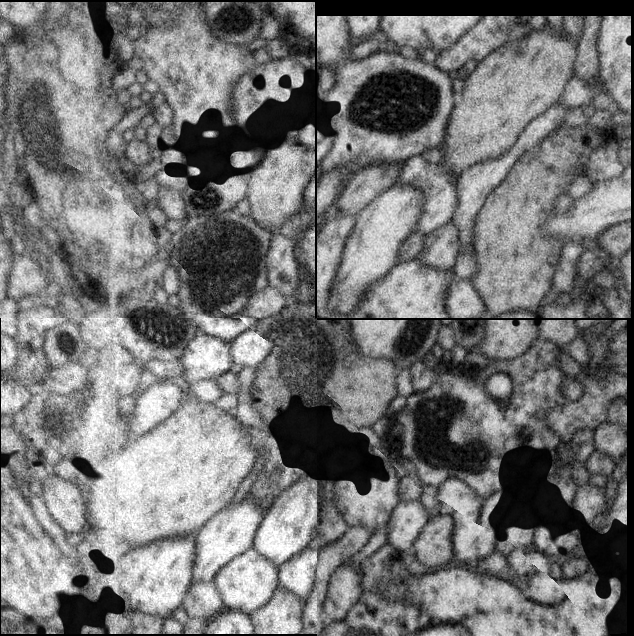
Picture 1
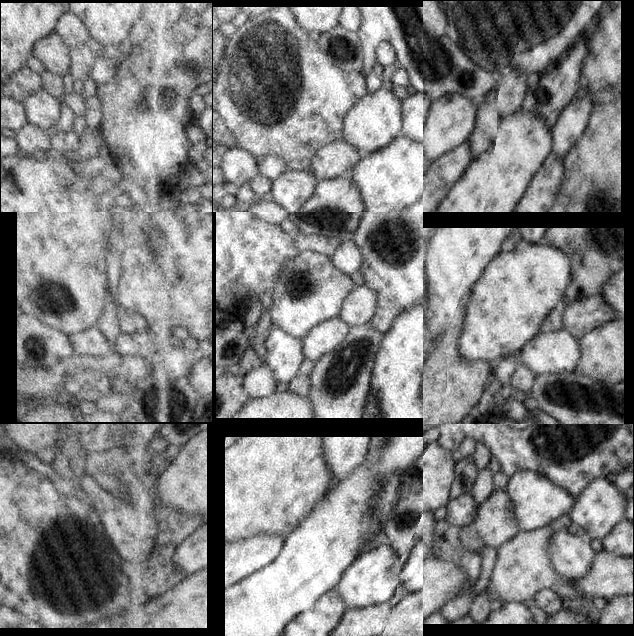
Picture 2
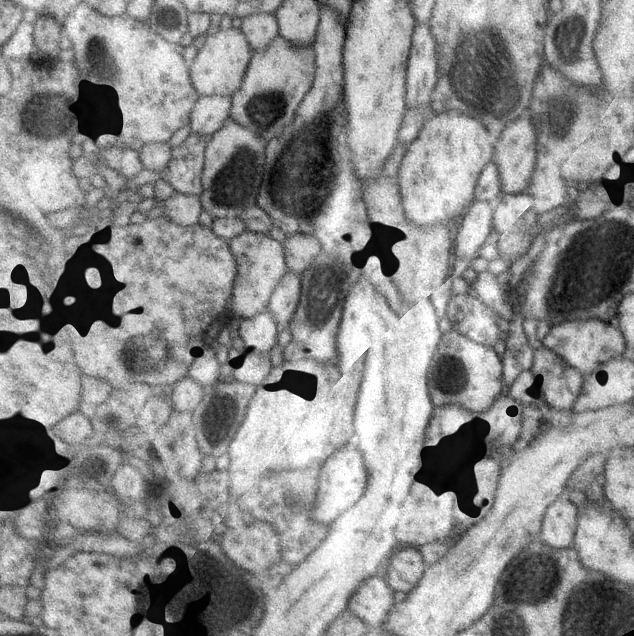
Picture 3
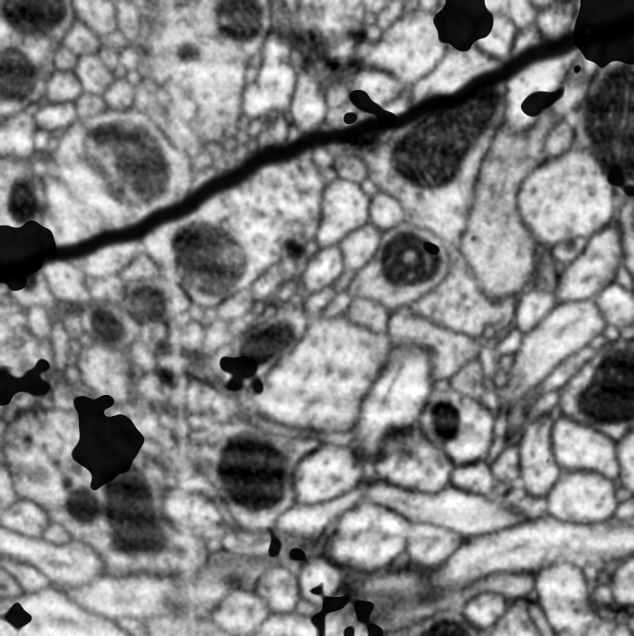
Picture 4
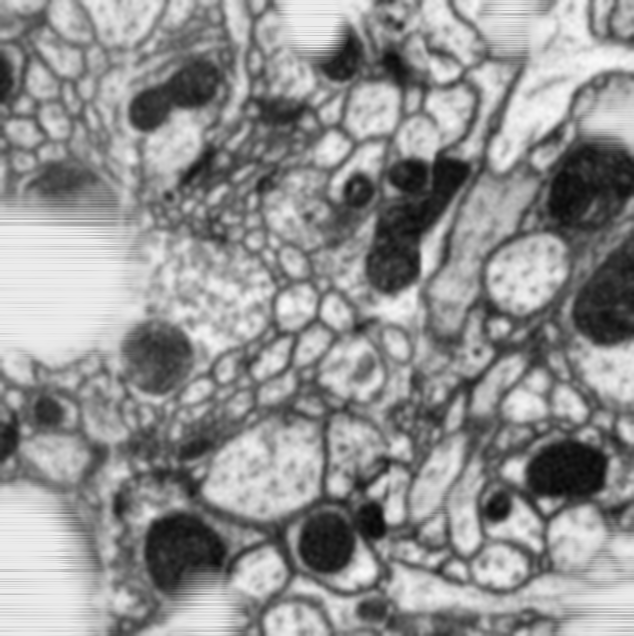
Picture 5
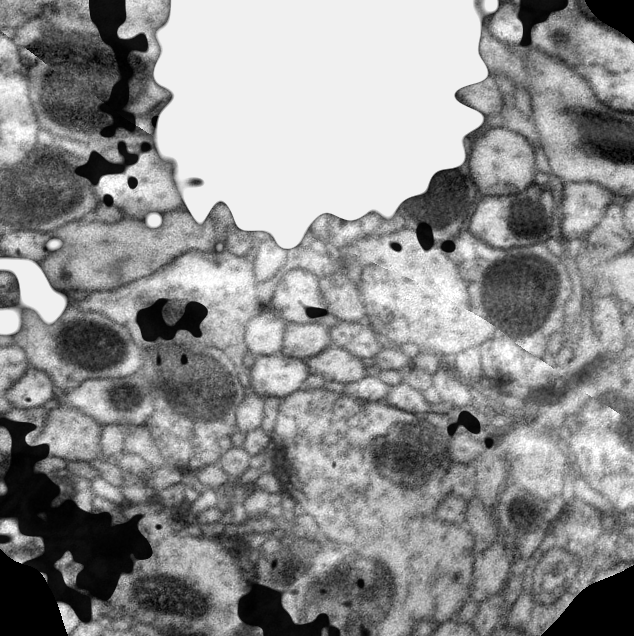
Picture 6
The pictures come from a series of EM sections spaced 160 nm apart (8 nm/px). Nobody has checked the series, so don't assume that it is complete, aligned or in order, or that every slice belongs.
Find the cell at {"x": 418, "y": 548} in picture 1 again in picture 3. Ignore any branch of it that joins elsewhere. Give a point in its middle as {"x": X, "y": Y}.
{"x": 562, "y": 384}

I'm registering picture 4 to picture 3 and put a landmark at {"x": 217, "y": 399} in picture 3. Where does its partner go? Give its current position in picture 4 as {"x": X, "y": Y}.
{"x": 250, "y": 335}

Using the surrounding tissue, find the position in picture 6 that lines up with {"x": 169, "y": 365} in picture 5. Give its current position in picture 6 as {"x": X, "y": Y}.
{"x": 414, "y": 441}

